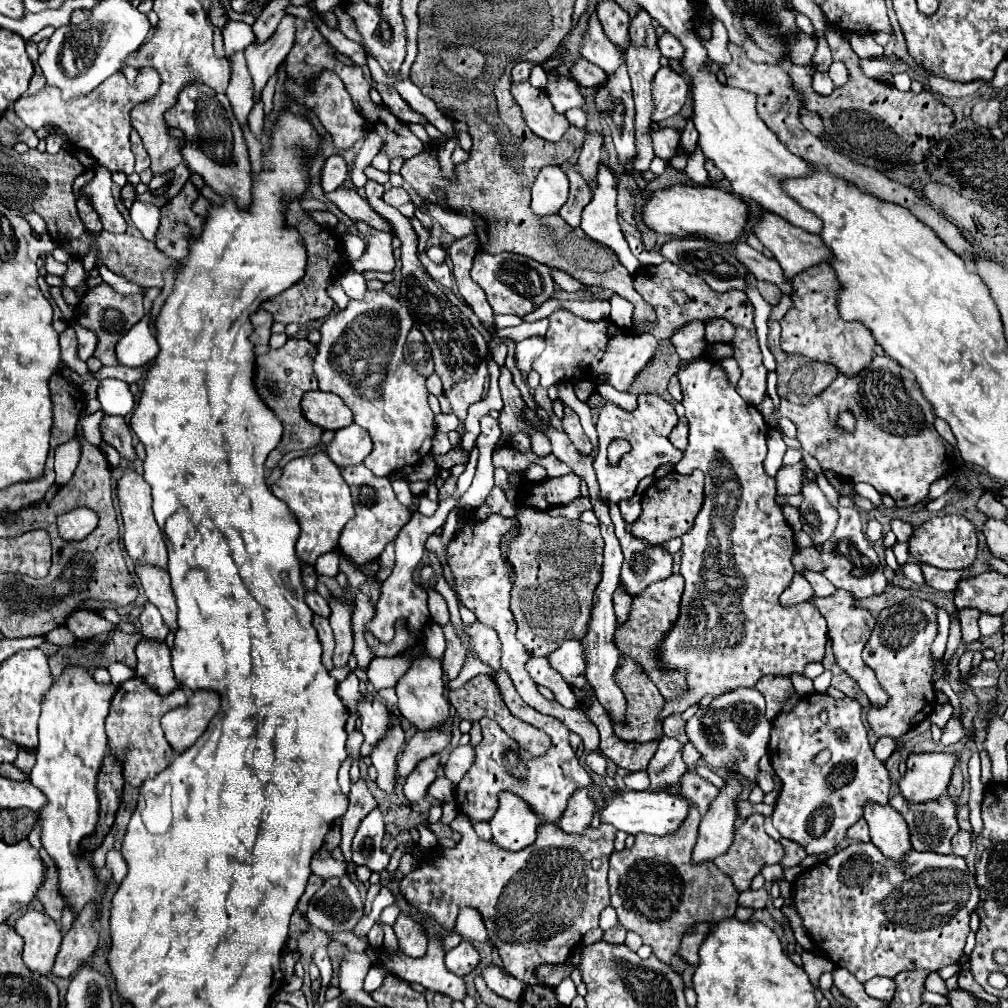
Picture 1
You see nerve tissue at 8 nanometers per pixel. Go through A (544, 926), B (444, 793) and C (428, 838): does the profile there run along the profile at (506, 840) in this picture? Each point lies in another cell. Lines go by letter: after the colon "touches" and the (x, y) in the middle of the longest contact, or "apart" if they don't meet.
A: touches (518, 849)
B: apart
C: apart

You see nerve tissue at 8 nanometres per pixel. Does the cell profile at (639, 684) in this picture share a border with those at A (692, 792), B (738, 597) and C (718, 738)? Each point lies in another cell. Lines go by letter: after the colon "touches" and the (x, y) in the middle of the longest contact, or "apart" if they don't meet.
A: apart
B: touches (659, 712)
C: apart

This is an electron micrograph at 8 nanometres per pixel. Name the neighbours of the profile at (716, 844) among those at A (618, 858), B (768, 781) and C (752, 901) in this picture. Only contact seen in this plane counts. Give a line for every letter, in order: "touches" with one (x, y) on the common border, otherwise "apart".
A: touches (695, 844)
B: apart
C: apart

